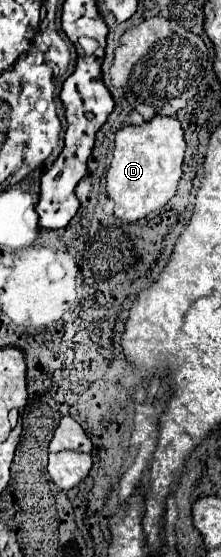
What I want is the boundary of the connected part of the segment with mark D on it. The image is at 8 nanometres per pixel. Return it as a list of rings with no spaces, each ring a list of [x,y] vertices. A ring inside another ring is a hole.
[[[154,116],[140,126],[124,126],[116,132],[114,158],[106,176],[108,196],[114,200],[114,216],[134,222],[162,208],[174,194],[182,176],[184,130],[174,116]]]

